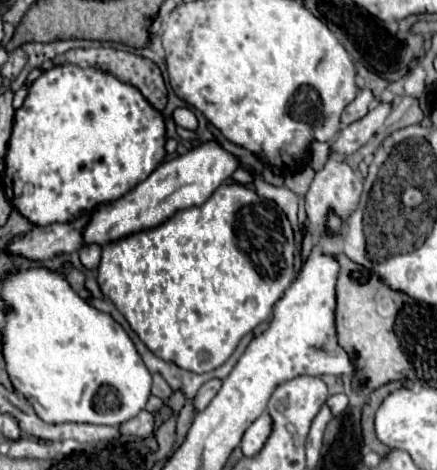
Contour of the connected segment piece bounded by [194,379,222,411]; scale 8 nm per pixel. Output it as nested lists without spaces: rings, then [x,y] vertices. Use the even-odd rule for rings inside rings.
[[[210,379],[210,381],[206,381],[206,383],[198,389],[198,393],[196,393],[196,397],[194,397],[194,407],[196,407],[196,411],[206,409],[206,405],[208,405],[208,403],[212,401],[212,397],[218,393],[220,385],[222,385],[220,379]]]

